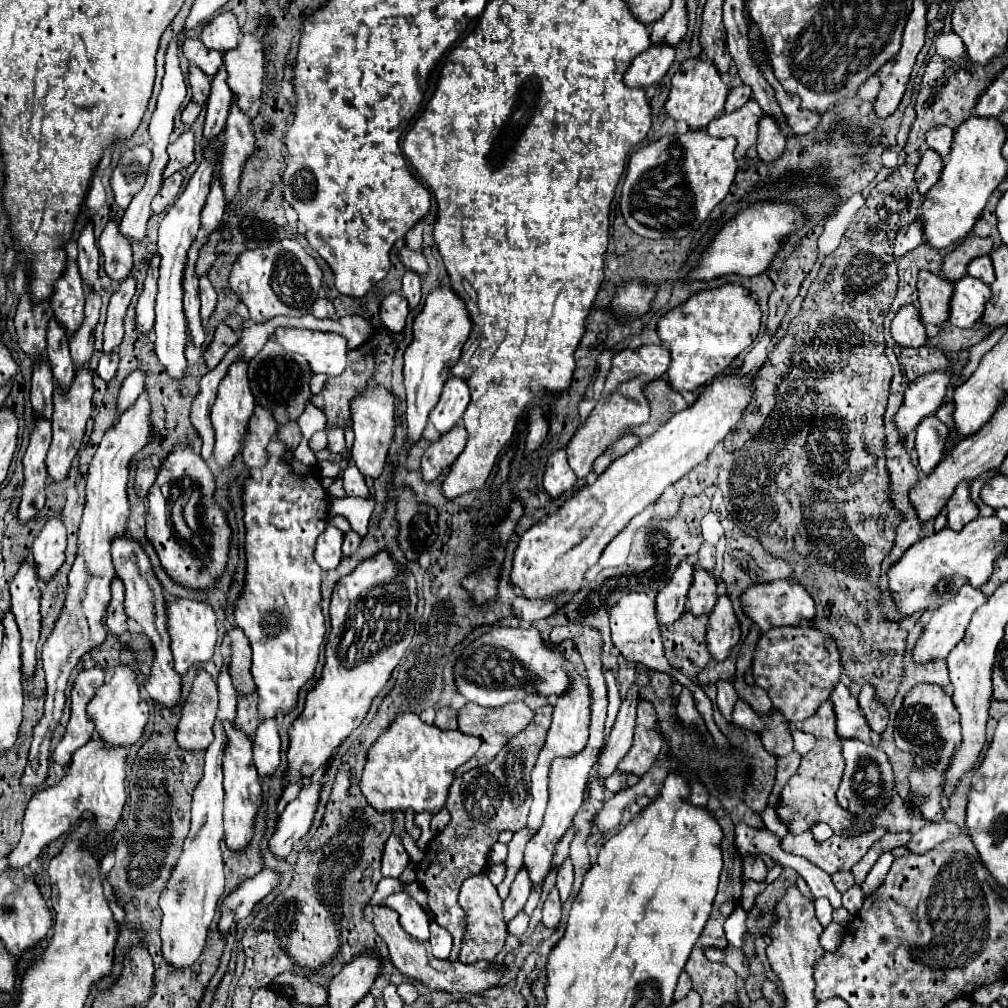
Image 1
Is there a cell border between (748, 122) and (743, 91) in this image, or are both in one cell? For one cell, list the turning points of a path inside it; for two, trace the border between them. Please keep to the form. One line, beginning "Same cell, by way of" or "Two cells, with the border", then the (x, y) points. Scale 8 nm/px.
Two cells, with the border (723, 113), (739, 110), (752, 98)

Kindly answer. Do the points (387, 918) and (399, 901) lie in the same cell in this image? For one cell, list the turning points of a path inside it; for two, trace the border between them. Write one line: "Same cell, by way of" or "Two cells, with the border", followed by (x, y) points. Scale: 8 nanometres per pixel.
Two cells, with the border (383, 905), (389, 906), (392, 910), (398, 912), (400, 926), (410, 936), (421, 941), (428, 941)

